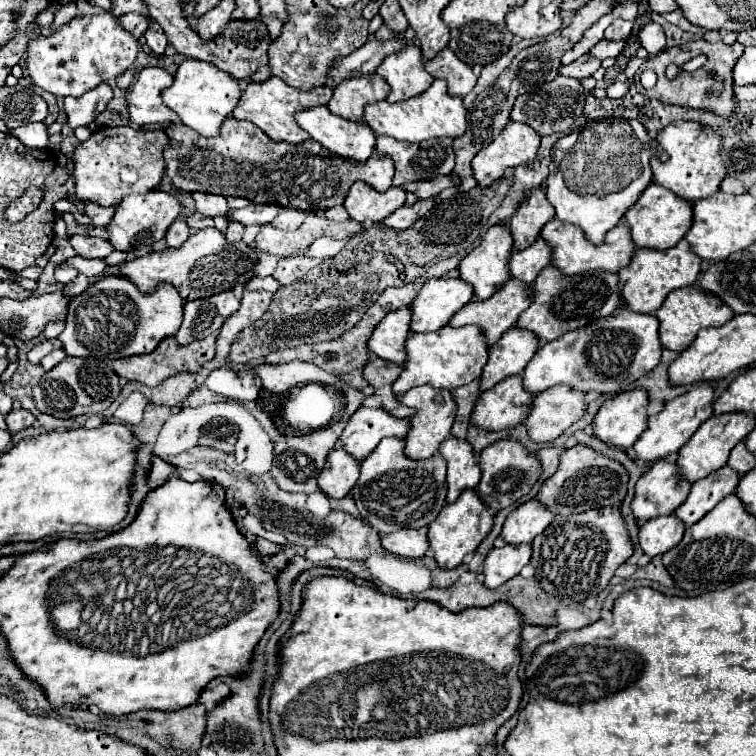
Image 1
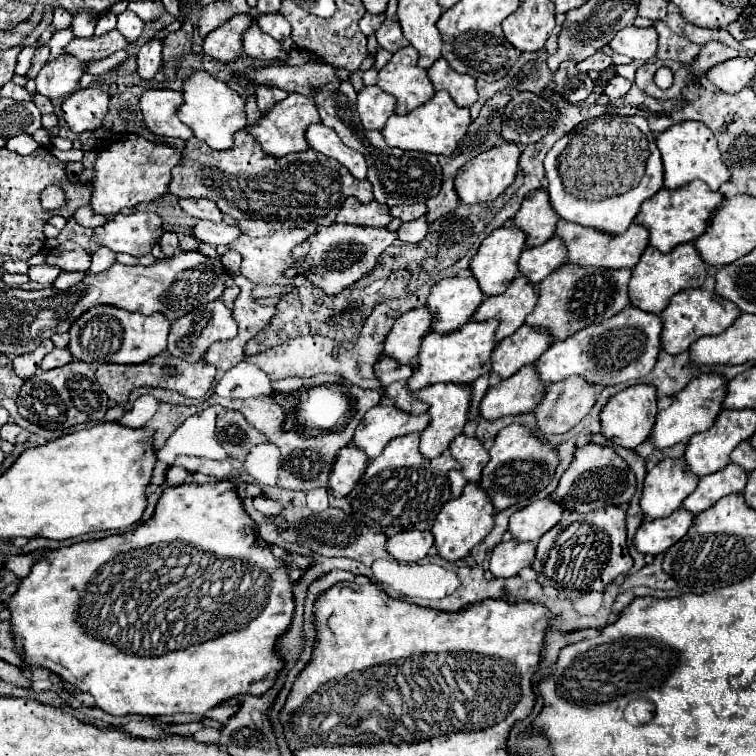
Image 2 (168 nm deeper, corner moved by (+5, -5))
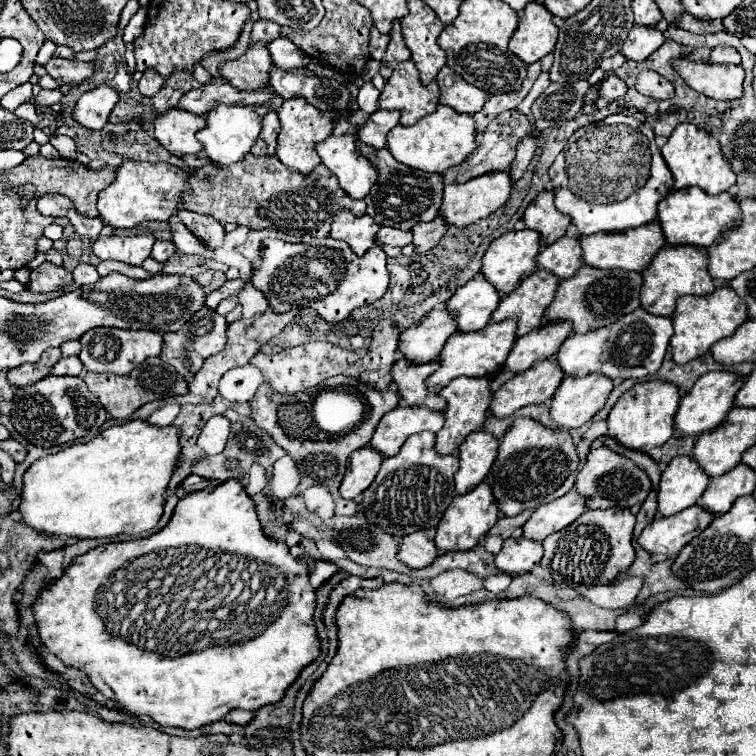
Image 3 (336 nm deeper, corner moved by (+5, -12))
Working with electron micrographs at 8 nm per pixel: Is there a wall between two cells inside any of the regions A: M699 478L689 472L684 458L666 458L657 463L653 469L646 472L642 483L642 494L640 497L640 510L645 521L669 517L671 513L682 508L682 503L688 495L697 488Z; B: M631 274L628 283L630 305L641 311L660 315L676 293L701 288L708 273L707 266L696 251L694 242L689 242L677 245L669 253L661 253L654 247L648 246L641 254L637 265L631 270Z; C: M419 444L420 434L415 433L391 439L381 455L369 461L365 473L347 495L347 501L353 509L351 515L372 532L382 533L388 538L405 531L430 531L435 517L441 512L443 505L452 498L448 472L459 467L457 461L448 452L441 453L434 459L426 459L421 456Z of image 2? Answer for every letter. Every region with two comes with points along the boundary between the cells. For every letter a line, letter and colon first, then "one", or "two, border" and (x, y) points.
A: one
B: one
C: one

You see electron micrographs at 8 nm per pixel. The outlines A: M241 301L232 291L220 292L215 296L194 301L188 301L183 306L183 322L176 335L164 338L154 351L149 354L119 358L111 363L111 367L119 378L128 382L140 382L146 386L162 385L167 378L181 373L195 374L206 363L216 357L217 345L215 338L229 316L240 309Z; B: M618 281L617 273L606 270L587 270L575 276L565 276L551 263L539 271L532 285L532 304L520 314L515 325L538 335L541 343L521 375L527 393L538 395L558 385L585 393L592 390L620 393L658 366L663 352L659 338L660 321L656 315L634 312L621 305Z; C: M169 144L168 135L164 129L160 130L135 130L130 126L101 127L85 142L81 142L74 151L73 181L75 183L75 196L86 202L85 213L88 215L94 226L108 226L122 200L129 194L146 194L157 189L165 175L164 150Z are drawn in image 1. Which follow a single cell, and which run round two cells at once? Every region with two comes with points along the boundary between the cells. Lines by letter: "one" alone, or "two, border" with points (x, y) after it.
A: two, border (213, 337), (206, 336), (185, 345), (182, 345), (173, 338)
B: two, border (621, 305), (609, 315), (566, 331), (560, 337), (546, 341), (541, 345)
C: two, border (86, 203), (93, 201), (101, 205), (114, 207)

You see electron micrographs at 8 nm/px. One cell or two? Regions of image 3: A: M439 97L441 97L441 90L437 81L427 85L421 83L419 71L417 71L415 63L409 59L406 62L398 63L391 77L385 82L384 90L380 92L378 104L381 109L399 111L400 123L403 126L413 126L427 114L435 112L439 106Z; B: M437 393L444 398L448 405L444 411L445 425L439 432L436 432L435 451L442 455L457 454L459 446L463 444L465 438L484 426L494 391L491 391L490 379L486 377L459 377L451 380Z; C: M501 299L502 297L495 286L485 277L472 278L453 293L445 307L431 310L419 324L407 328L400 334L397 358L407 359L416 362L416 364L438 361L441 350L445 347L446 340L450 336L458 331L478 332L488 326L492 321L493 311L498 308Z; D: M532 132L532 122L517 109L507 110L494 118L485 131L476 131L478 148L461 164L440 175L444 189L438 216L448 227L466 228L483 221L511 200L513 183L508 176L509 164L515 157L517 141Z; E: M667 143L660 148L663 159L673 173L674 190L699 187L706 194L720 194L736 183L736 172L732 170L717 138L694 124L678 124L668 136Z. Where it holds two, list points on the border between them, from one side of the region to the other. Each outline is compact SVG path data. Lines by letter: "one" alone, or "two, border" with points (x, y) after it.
A: one
B: one
C: two, border (443, 307), (454, 318), (459, 330)
D: two, border (507, 171), (493, 171), (477, 175), (463, 183), (444, 185)
E: one

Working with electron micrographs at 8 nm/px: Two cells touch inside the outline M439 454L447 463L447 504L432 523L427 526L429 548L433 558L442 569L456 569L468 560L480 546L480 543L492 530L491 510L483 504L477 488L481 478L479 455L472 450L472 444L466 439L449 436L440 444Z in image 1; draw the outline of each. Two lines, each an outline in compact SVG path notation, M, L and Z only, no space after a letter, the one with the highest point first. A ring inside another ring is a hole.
M451 435L440 444L439 454L447 463L447 503L454 503L462 492L477 488L482 472L479 455L468 440Z
M468 489L454 503L447 503L432 523L427 526L429 548L442 569L456 569L468 560L492 530L494 514L483 504L476 489Z

